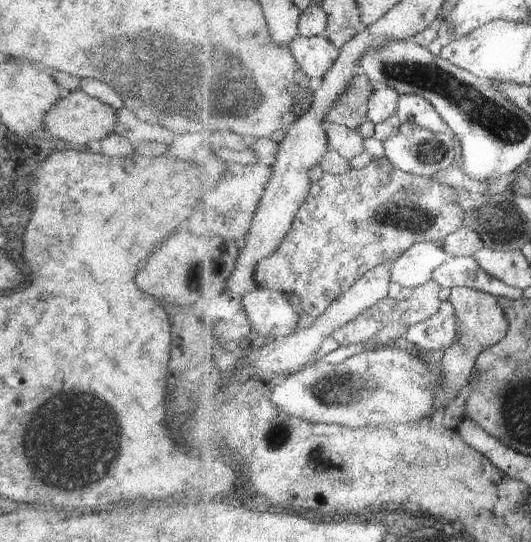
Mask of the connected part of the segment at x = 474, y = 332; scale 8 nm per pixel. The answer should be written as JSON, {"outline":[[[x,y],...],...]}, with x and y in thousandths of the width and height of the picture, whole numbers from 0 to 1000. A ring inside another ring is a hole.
{"outline":[[[855,531],[846,554],[859,568],[864,607],[855,637],[838,649],[836,661],[831,664],[832,688],[836,688],[832,725],[825,729],[825,736],[817,744],[827,764],[844,755],[851,747],[851,740],[870,725],[870,718],[874,720],[874,714],[887,707],[891,688],[896,685],[900,659],[915,644],[953,627],[960,611],[960,592],[953,585],[953,574],[942,559],[942,550],[898,533]]]}

